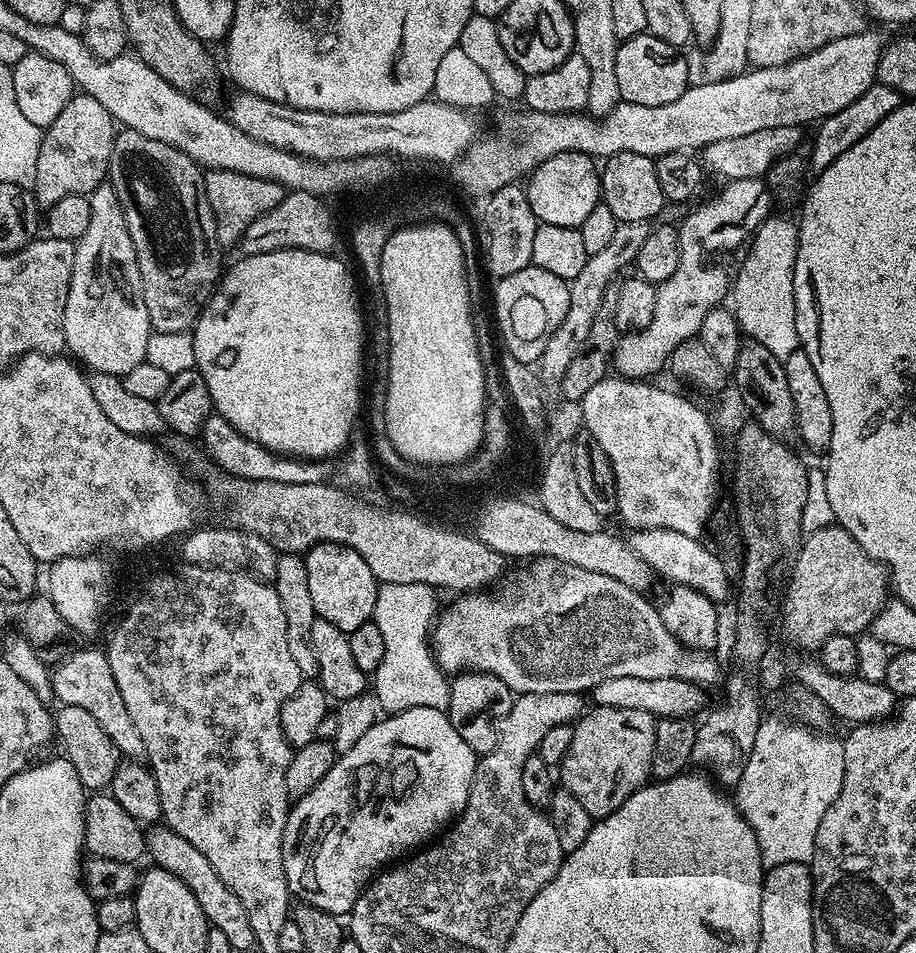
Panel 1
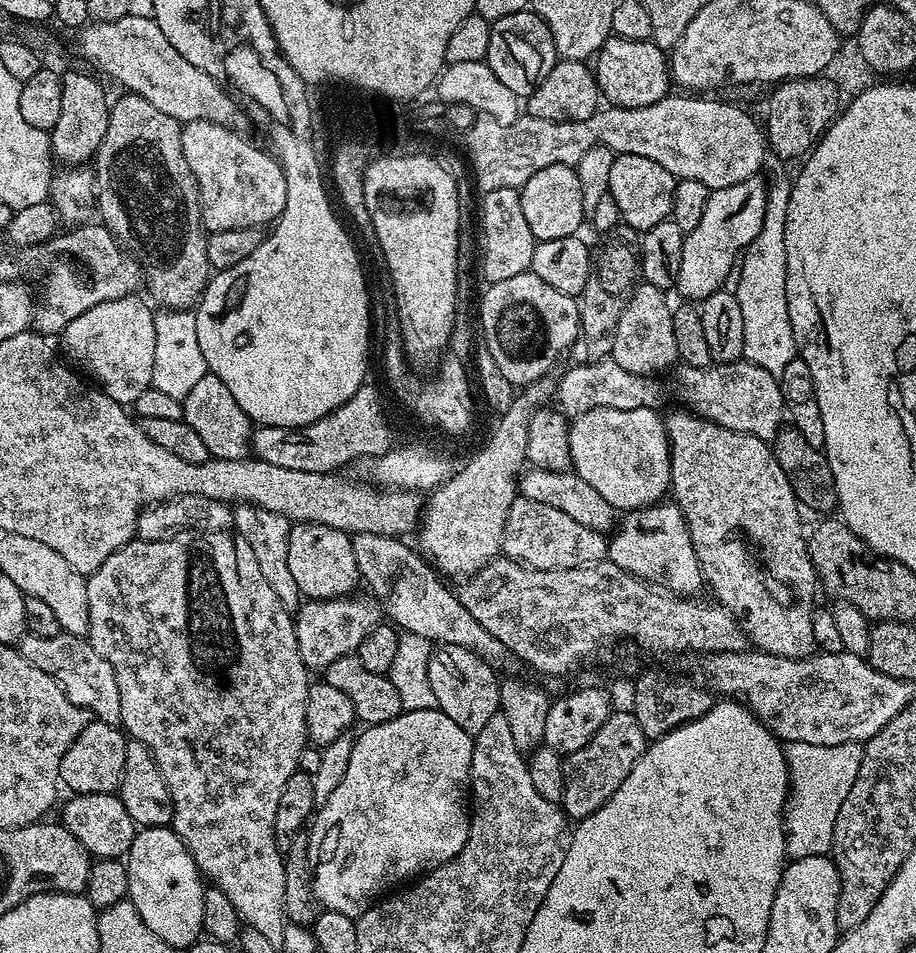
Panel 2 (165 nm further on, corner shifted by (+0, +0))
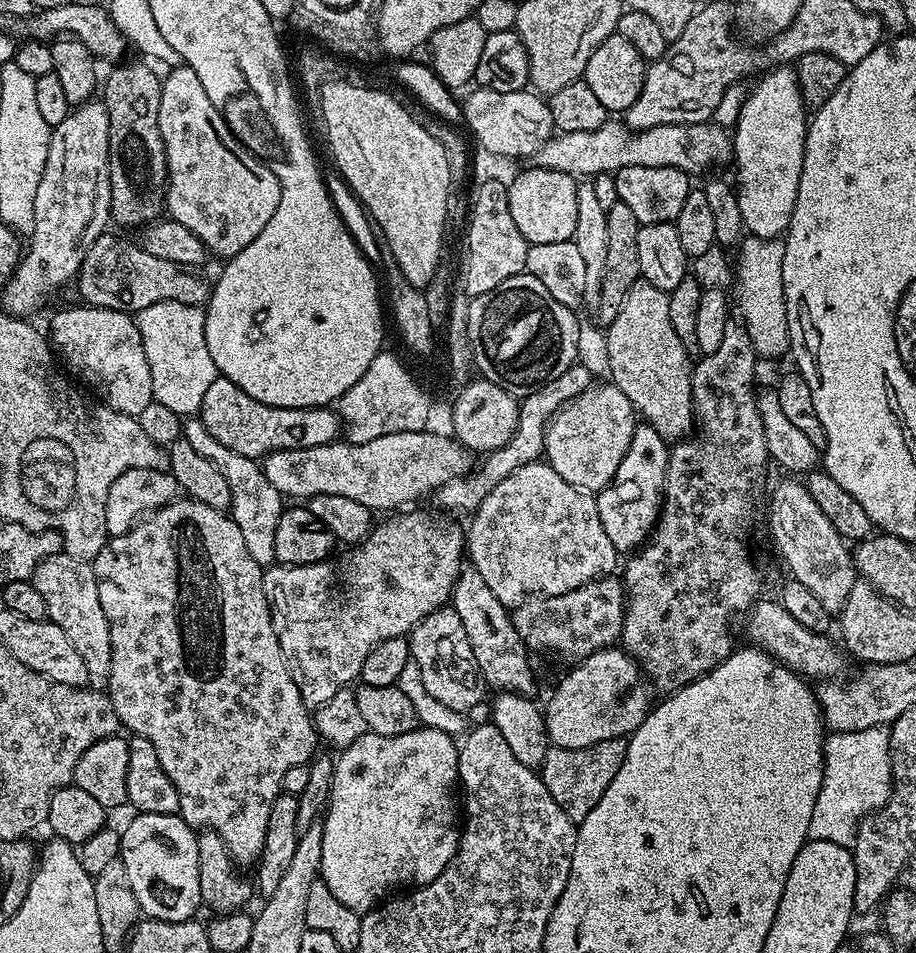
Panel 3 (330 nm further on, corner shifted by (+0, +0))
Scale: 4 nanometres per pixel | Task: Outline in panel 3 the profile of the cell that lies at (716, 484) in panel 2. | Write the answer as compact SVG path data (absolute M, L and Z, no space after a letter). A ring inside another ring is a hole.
M638 278L630 286L630 290L626 294L626 298L622 302L622 310L618 310L618 318L614 318L612 324L607 325L608 332L608 372L611 383L616 385L618 390L622 390L622 394L626 394L626 398L630 398L632 407L637 413L648 423L654 430L658 430L658 434L663 440L669 442L679 442L689 435L688 431L694 428L694 413L692 410L692 365L689 352L682 346L682 342L678 338L678 334L674 334L674 322L670 322L670 302L668 301L668 293L658 290L658 286L654 286L649 280Z

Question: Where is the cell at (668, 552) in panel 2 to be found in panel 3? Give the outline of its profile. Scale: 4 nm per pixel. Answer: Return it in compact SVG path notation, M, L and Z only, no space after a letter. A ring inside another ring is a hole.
M647 422L637 423L634 438L630 438L630 450L626 450L626 458L622 458L614 478L602 491L595 493L598 518L602 518L602 527L606 529L610 542L614 542L617 553L635 553L647 541L653 528L656 527L664 502L664 483L666 482L669 451L669 441L663 440L658 434L658 430L651 428Z

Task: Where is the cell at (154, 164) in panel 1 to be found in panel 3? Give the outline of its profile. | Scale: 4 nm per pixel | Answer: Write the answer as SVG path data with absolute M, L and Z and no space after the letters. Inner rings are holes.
M120 62L102 84L102 99L110 118L110 206L112 220L125 224L128 228L139 229L153 220L161 219L166 208L166 185L168 183L168 163L162 134L158 130L158 102L160 101L161 77L156 77L152 68L144 64L124 64Z

